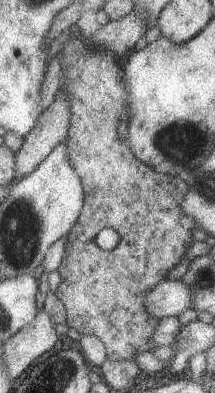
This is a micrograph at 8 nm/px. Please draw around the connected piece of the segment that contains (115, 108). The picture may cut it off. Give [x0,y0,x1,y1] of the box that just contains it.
[56,34,198,361]

